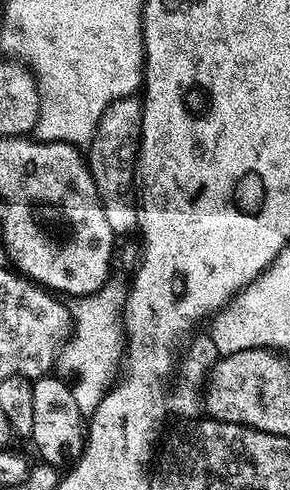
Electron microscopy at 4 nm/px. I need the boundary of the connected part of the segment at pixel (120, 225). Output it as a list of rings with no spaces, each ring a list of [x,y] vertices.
[[[128,97],[118,99],[105,109],[102,120],[97,125],[97,133],[93,141],[86,148],[85,158],[91,167],[98,193],[103,202],[105,217],[109,217],[109,225],[115,230],[116,236],[123,237],[126,231],[134,232],[137,227],[137,207],[133,202],[133,184],[137,179],[137,156],[139,154],[139,130],[141,129],[141,117],[143,105],[138,98]]]

